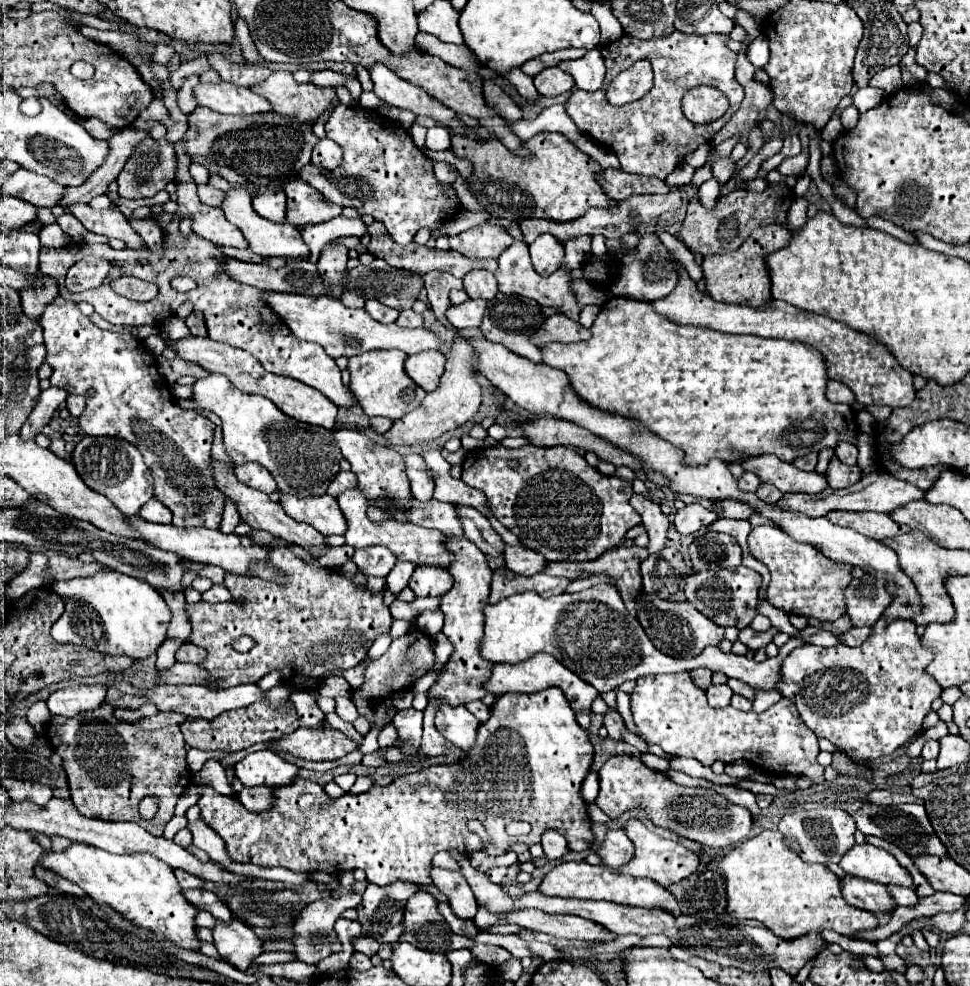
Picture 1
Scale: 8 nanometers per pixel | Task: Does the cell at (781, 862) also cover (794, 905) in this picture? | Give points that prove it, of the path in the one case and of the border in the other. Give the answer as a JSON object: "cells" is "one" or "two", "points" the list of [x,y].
{"cells":"one","points":[[793,884]]}

